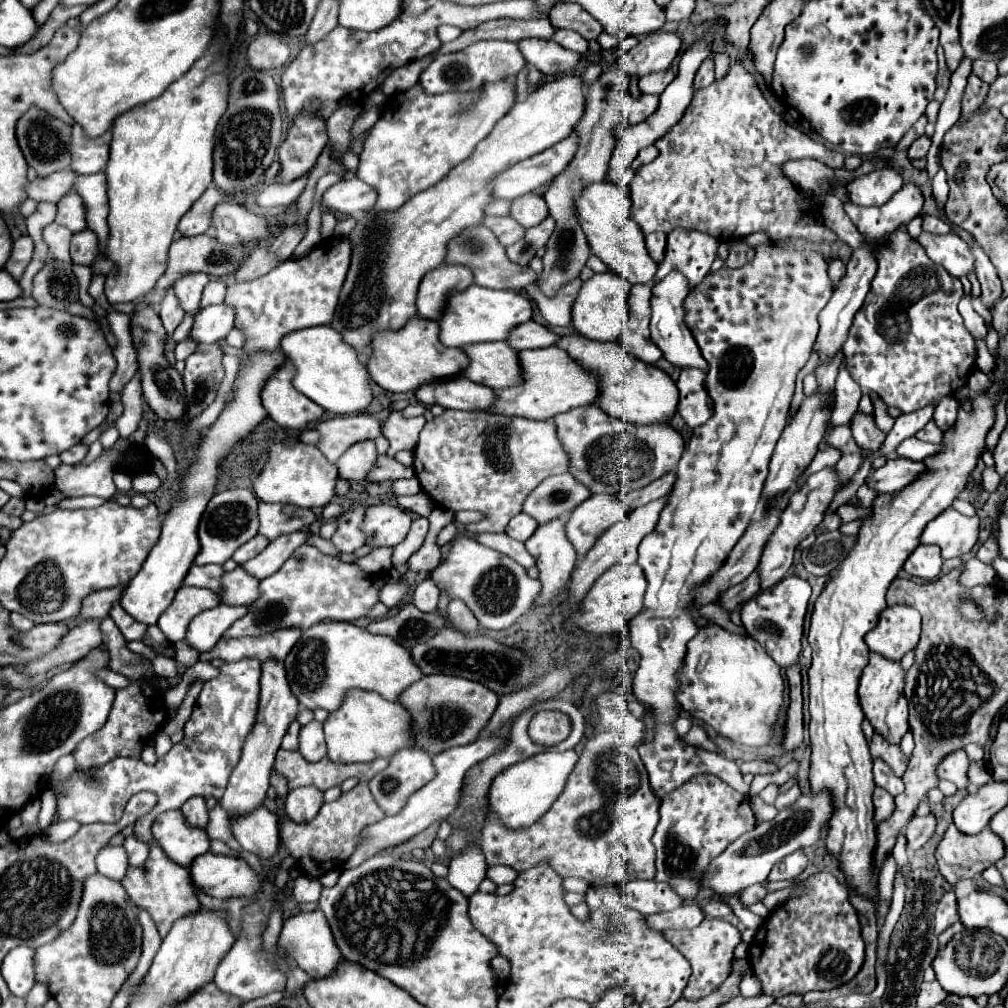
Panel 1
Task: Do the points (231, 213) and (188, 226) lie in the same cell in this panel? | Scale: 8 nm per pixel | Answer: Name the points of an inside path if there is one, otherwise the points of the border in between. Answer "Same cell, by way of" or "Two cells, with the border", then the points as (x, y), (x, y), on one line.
Two cells, with the border (211, 230), (212, 213), (217, 204), (220, 204), (221, 202), (230, 202), (245, 205)

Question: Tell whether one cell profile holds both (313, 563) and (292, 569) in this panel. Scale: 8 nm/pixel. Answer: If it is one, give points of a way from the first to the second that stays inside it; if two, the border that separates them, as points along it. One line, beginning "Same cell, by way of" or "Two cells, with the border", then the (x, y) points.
Same cell, by way of (304, 575)

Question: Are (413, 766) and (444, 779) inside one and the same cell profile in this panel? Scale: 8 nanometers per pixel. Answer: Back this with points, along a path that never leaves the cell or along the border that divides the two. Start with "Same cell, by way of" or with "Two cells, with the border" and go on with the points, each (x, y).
Two cells, with the border (384, 817), (398, 814), (405, 807), (407, 800), (417, 790), (420, 790), (425, 784), (433, 780), (436, 770), (432, 763), (432, 755)

